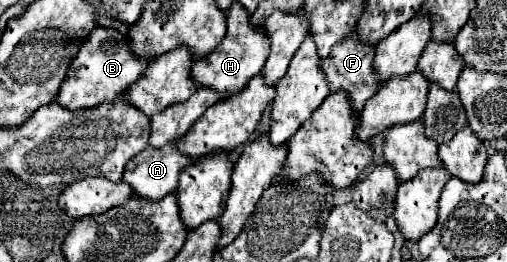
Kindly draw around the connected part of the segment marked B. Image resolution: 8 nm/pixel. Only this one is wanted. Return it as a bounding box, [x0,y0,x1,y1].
[57,27,147,109]

